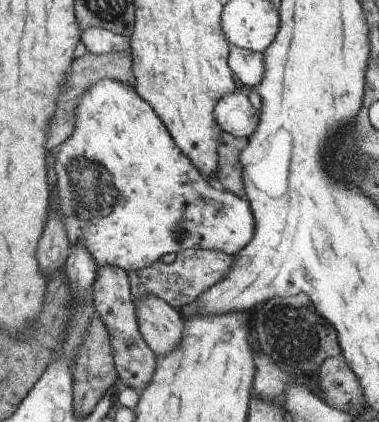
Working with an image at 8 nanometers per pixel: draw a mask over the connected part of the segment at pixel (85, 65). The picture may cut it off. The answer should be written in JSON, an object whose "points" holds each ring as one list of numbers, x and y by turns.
{"points":[[131,48,121,52,111,52,110,54,97,55,91,52,85,53,74,61,71,69,70,80,63,84,63,93,58,99,58,110,51,120,51,133,49,133,49,149,55,149,63,145,75,133,78,120,78,107,82,97,89,91,91,86,103,80,117,80,127,84,136,90,136,75,134,74,134,55]]}

